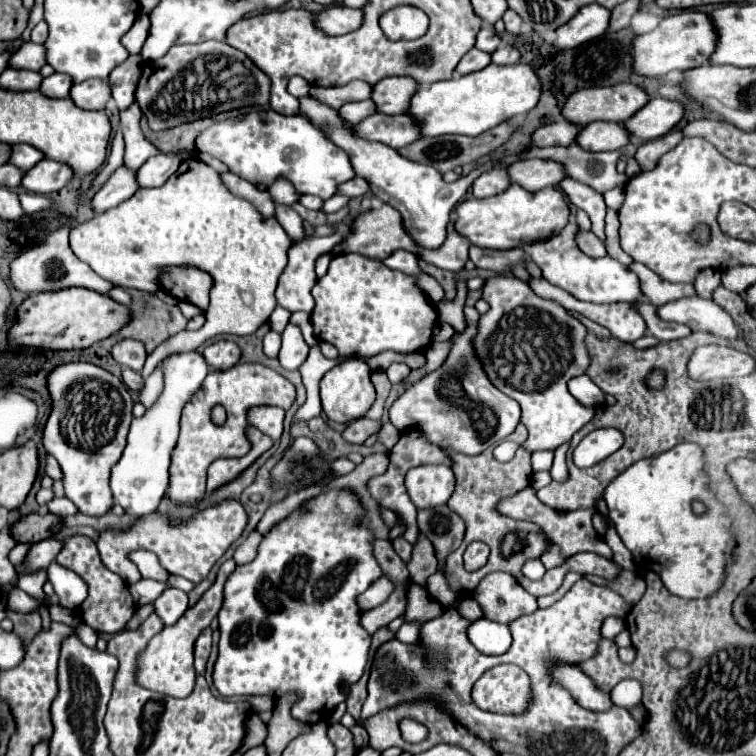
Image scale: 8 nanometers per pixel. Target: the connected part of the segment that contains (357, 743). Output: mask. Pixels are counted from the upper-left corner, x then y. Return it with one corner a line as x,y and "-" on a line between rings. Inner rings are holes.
356,725
356,727
352,727
350,731
352,731
352,735
354,735
354,746
357,750
360,750
368,745
368,734
366,729
362,729
360,725

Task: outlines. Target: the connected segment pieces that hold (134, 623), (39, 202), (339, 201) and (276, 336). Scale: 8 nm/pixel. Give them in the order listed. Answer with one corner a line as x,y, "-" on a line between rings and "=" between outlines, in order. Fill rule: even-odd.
149,603
143,606
139,606
136,610
136,613
133,615
132,619
126,624
126,630
137,629
152,613
153,603
=
22,192
18,195
23,210
29,215
51,210
54,202
44,195
=
334,195
332,199
328,199
326,203
324,203
324,213
336,213
336,211
340,211
342,207
346,207
348,205
348,201
350,201
350,197
344,197
344,195
=
268,331
266,333
266,337
264,337
264,353
268,355
268,357
278,357
278,351
280,351
280,343
282,343
282,337
280,337
280,333
276,333
276,331

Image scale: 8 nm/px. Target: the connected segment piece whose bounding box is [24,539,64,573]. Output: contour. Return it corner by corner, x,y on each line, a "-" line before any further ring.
44,539
40,543
34,543
28,553
24,573
36,571
40,567
48,567
56,559
56,553
60,553
62,547
64,547
64,543
60,539

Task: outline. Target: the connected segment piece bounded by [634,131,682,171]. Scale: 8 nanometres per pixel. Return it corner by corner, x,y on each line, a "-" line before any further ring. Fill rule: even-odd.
670,131
666,133
664,137
658,137
654,141
648,141
648,143
642,143
636,151
636,161
640,165
640,171
648,171
648,169
654,169
658,159
668,153
670,149
674,149
678,143
682,141
682,131

